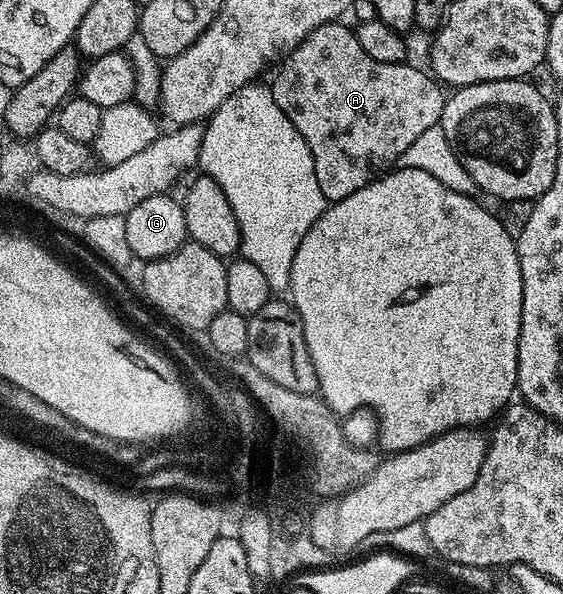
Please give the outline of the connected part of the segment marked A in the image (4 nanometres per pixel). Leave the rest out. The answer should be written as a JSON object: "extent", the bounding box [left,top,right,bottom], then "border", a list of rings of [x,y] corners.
{"extent":[271,23,447,203],"border":[[[345,23],[315,27],[315,31],[311,31],[311,35],[307,35],[307,39],[280,62],[281,70],[271,81],[275,103],[283,107],[283,115],[295,123],[307,147],[311,147],[319,191],[323,191],[329,203],[359,191],[359,187],[369,184],[382,171],[396,166],[399,157],[423,131],[439,124],[447,96],[446,90],[416,64],[396,65],[371,59],[371,55],[359,47],[356,32],[341,24]]]}

